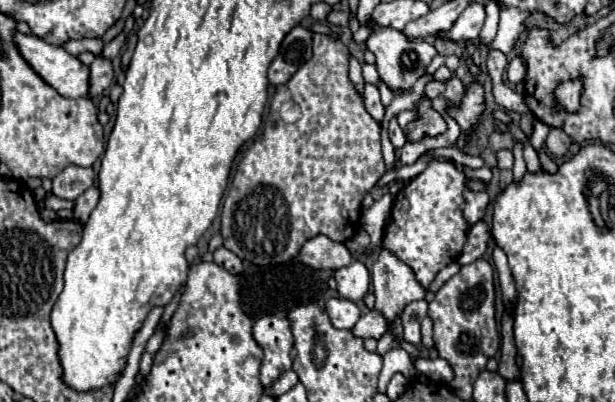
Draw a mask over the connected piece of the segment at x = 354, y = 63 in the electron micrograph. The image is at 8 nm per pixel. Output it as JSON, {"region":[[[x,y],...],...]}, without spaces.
{"region":[[[349,55],[349,77],[351,77],[351,81],[355,83],[357,91],[363,93],[365,81],[363,81],[363,77],[361,77],[361,65],[359,65],[359,61],[357,61],[353,55]]]}

